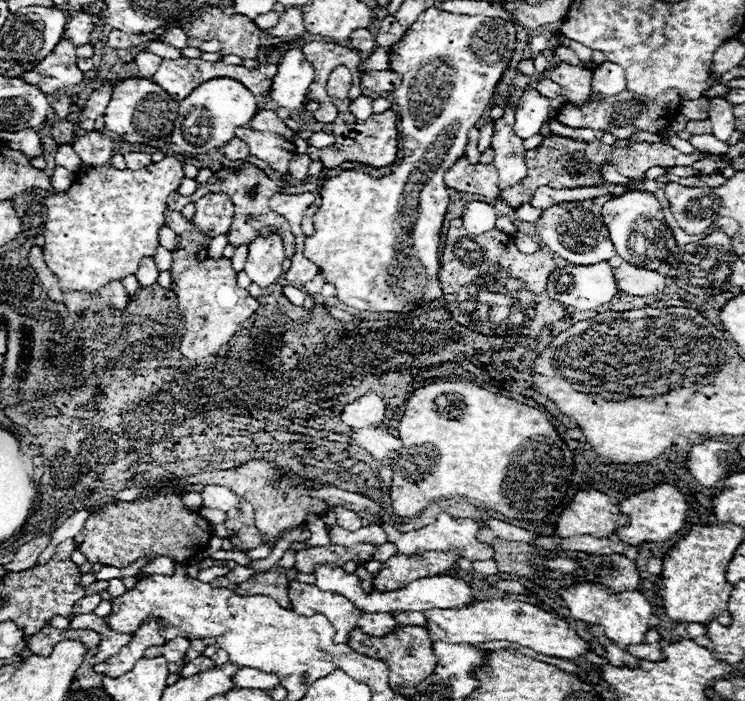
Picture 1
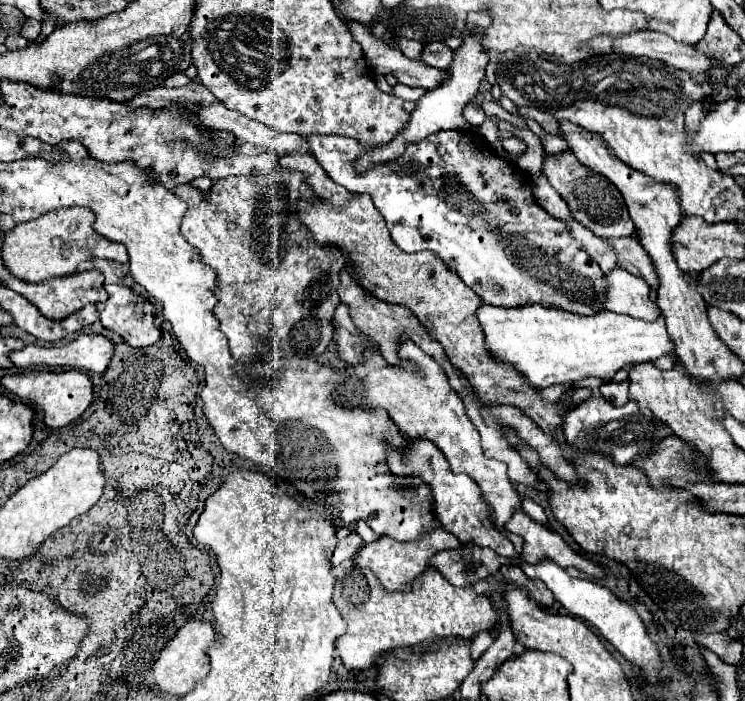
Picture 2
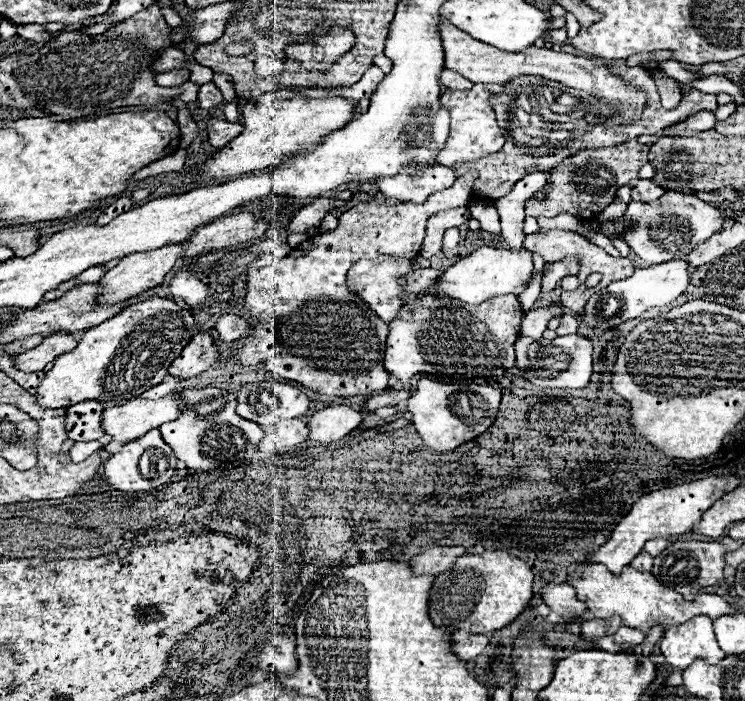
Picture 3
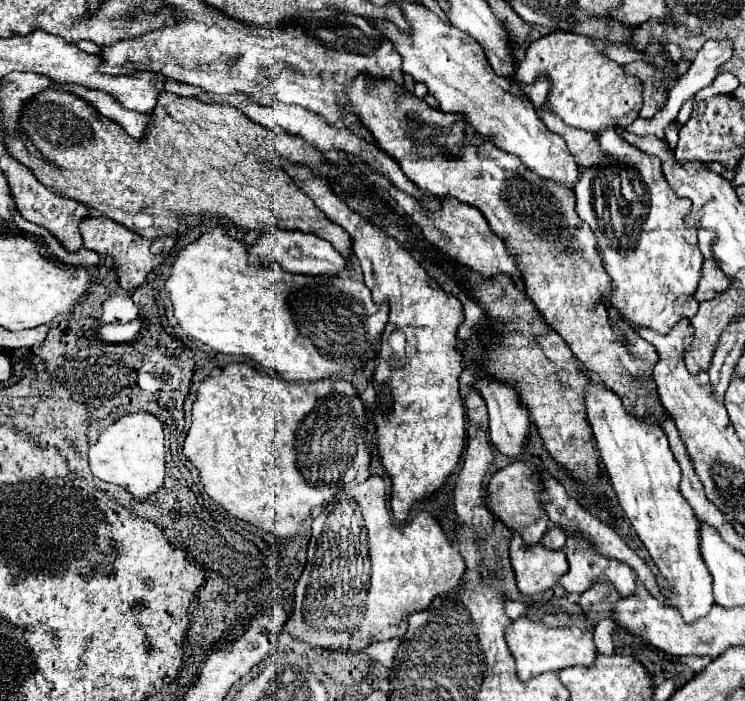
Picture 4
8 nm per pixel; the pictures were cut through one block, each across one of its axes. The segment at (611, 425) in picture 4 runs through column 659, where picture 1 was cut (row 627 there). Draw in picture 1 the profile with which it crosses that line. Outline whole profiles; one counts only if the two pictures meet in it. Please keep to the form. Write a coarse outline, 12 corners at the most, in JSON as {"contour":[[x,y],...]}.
{"contour":[[492,598],[424,610],[432,642],[508,640],[574,660],[590,652],[564,620]]}

